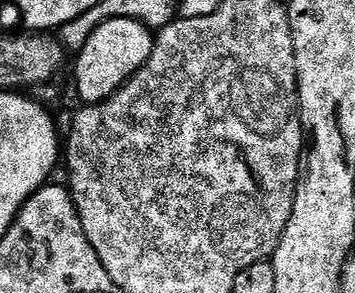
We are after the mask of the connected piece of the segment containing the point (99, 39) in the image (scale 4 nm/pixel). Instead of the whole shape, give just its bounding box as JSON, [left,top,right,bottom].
[75,18,155,104]

